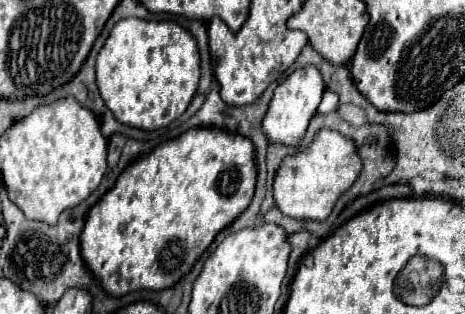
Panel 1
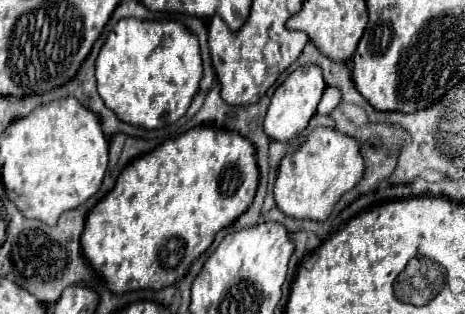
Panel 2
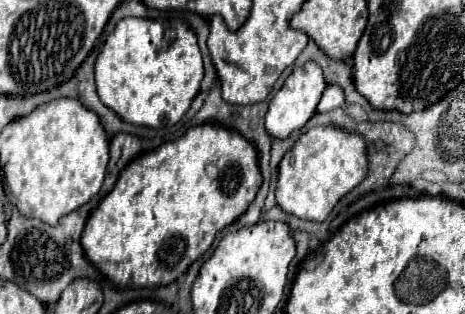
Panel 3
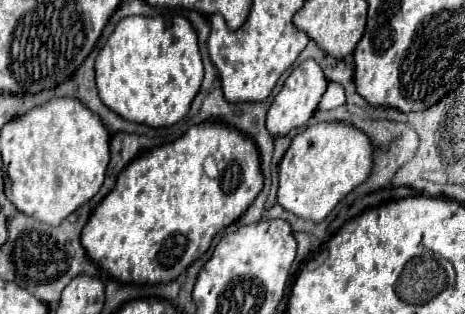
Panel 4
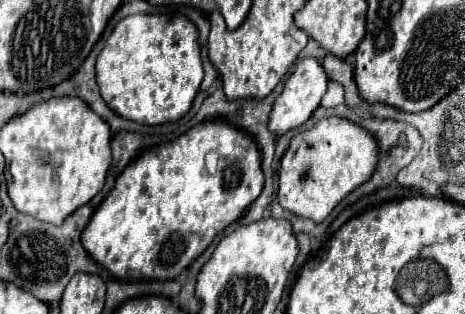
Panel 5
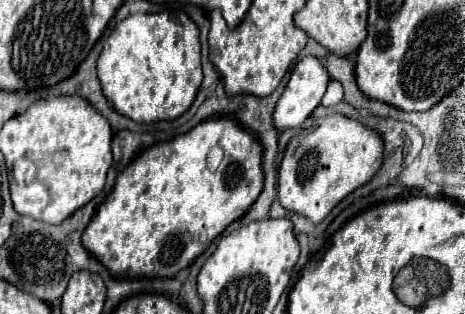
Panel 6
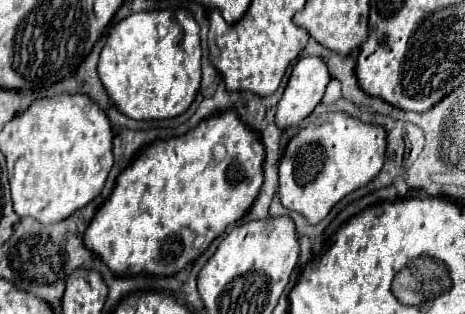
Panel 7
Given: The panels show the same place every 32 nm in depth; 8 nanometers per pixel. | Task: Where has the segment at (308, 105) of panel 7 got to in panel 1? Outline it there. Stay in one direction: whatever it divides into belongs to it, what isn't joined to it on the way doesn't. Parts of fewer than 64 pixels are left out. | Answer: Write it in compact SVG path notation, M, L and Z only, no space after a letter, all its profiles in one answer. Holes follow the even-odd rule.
M316 66L294 70L274 90L274 96L270 100L268 112L262 122L262 130L264 130L266 138L270 142L278 142L278 144L286 144L286 146L298 144L308 128L310 118L316 114L316 108L322 100L322 92L324 92L324 80L320 80L320 70L316 70Z

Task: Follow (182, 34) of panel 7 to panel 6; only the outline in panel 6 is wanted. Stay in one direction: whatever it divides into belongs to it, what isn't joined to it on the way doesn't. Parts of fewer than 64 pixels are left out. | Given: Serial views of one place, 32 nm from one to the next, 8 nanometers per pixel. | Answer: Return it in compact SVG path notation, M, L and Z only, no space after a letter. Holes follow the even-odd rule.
M186 12L132 14L116 24L100 58L98 78L112 106L136 120L158 122L182 116L196 98L202 82L198 26Z

